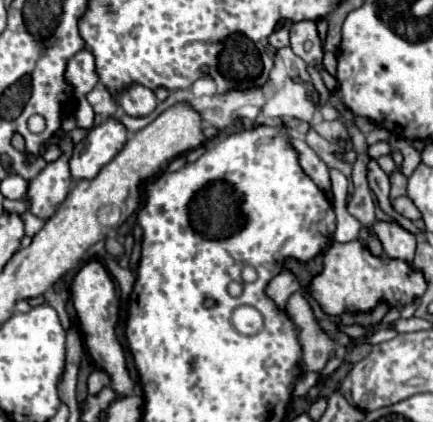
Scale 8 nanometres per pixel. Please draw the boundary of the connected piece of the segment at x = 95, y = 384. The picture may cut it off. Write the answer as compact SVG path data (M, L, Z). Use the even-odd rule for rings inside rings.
M94 369L88 377L88 393L90 395L98 395L106 385L110 385L110 377L106 375L106 371Z

